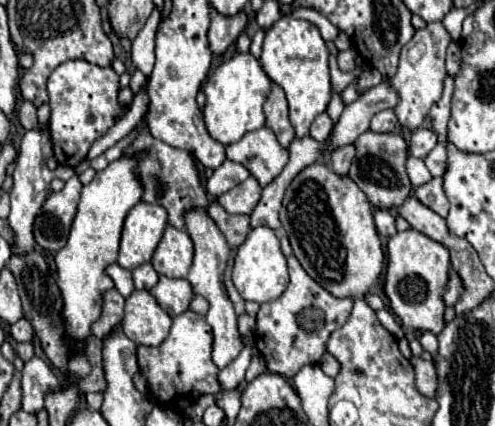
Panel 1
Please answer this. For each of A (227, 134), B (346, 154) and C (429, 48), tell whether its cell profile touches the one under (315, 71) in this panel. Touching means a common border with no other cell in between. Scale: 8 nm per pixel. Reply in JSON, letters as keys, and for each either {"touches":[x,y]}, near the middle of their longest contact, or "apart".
{"A":{"touches":[264,71]},"B":"apart","C":"apart"}

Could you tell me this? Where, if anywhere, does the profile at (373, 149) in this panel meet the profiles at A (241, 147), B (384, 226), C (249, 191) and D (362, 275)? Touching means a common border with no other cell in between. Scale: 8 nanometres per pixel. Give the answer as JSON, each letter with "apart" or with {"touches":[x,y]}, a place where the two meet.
{"A":"apart","B":{"touches":[383,208]},"C":"apart","D":{"touches":[361,190]}}

